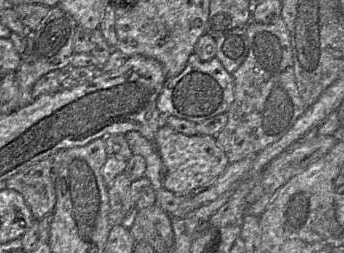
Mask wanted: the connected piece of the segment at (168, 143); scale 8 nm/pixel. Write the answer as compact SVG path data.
M162 124L155 134L154 143L162 158L162 186L177 195L190 195L196 188L219 177L230 164L215 136L185 135Z

